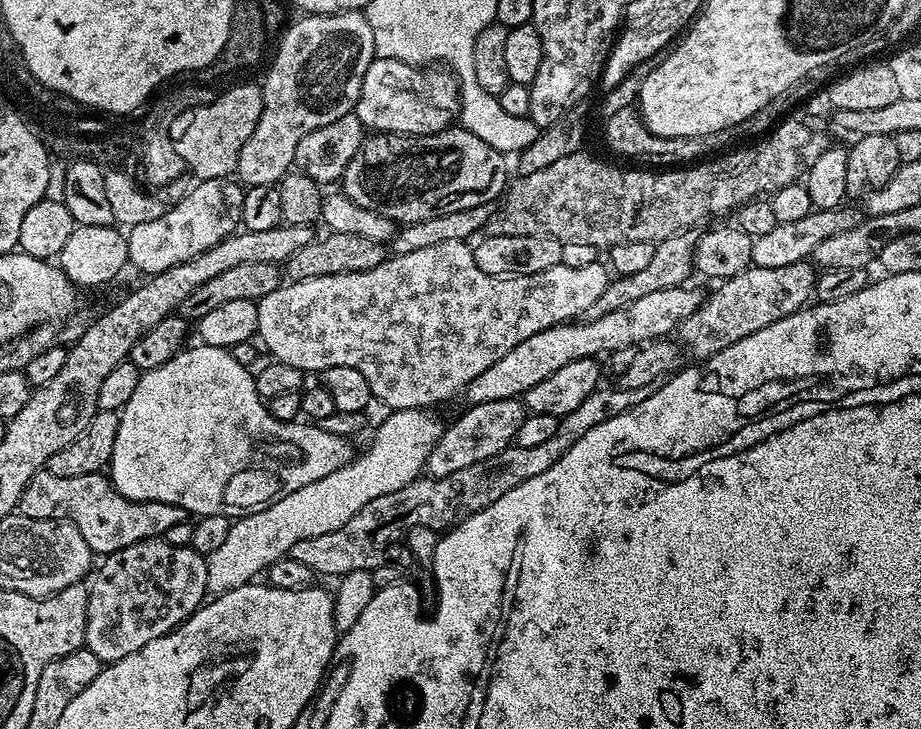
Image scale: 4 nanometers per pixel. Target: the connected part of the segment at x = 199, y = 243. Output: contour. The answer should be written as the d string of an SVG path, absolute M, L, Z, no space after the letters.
M235 179L202 180L154 222L138 222L138 226L127 229L128 264L145 277L156 276L170 266L190 262L194 254L202 254L241 227L240 215L244 201L244 188Z

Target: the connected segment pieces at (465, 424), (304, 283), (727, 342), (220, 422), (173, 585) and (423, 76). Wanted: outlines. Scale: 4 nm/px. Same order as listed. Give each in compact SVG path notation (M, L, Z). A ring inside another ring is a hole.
M510 398L473 404L465 409L452 425L449 423L445 427L434 450L430 450L426 465L427 475L449 476L454 474L454 470L462 470L465 466L474 466L474 462L486 462L486 458L494 458L494 454L506 450L515 441L518 426L522 426L526 415L523 403L519 399Z
M463 240L454 242L438 242L438 246L425 246L422 250L414 250L414 254L393 255L383 260L374 270L362 270L361 272L347 272L346 274L330 274L322 278L306 278L305 280L293 280L281 283L274 294L266 294L257 303L258 310L258 336L264 339L263 347L270 353L272 360L281 360L286 366L294 366L306 374L319 374L330 366L354 366L354 370L360 371L370 382L370 390L377 401L389 404L389 409L398 408L423 408L431 409L431 404L440 404L451 396L456 396L465 391L482 370L494 366L498 358L510 354L518 342L526 342L533 334L538 334L547 328L553 328L556 324L567 324L583 317L584 312L606 290L610 279L610 272L603 263L597 262L590 266L566 266L560 263L558 266L550 266L550 270L542 270L542 274L526 274L525 276L491 276L482 274L474 262L472 248Z
M808 260L773 268L749 266L745 272L713 287L716 289L701 299L698 310L680 323L678 336L692 343L695 359L703 362L726 350L726 346L734 346L734 342L742 342L742 338L799 312L813 299L817 275L817 269Z
M197 343L197 348L185 347L170 357L169 361L156 369L141 371L140 381L134 388L132 395L124 408L119 410L118 438L114 438L114 454L110 465L110 479L118 492L128 500L149 500L173 504L186 510L193 517L213 516L222 514L229 518L239 517L258 508L265 508L282 498L286 494L294 494L294 490L302 490L302 486L310 486L310 482L318 482L326 478L326 474L334 474L334 470L342 470L342 466L351 464L354 459L352 452L353 441L346 436L330 434L312 422L293 422L279 420L268 412L268 405L258 394L256 377L249 369L234 362L231 351L226 348L215 348L204 343Z
M163 538L143 540L107 553L101 560L88 588L84 642L105 665L142 650L146 642L177 628L209 595L207 559L191 546L171 545Z
M377 58L366 70L366 78L362 78L362 90L354 111L365 129L373 133L425 136L453 127L460 115L461 103L460 86L451 71Z

